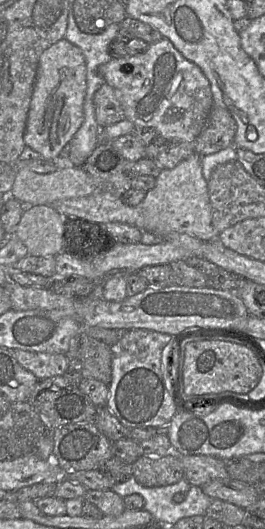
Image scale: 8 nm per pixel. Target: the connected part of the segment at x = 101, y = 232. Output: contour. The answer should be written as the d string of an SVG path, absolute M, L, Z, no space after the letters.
M66 218L66 253L79 258L93 258L109 251L115 244L115 239L100 224L79 218Z

